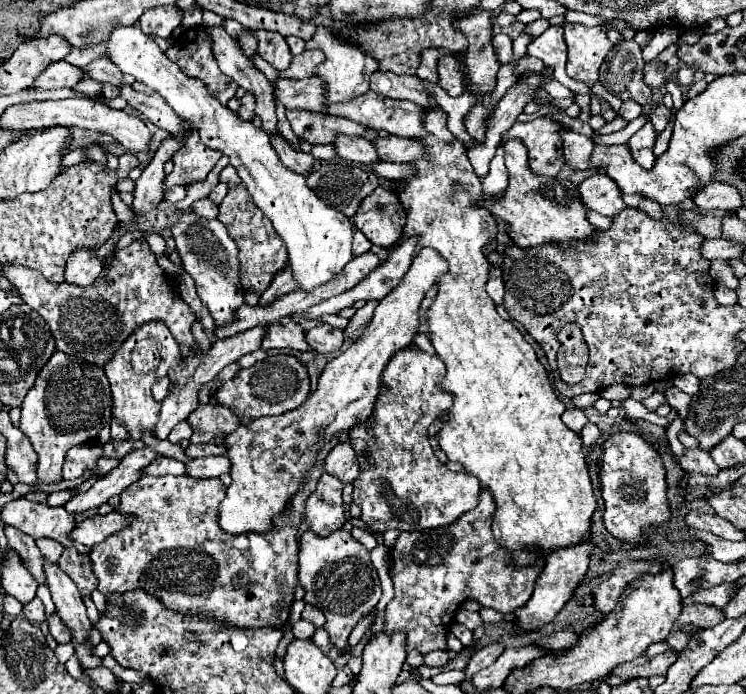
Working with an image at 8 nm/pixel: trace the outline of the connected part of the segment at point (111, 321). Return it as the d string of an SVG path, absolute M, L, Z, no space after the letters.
M137 239L131 245L127 245L125 249L117 251L113 261L107 267L103 267L97 281L85 289L81 289L79 285L69 285L67 281L51 283L37 269L29 269L23 265L1 265L1 273L19 291L23 303L27 303L37 313L41 313L41 317L51 327L51 333L57 341L57 349L63 353L79 353L85 361L93 361L95 365L105 365L113 357L113 353L123 345L123 341L137 327L141 327L143 323L149 323L149 321L163 321L169 327L169 331L173 333L173 337L177 339L177 343L181 343L185 347L195 347L195 343L193 343L195 339L191 335L191 323L195 321L195 315L185 301L171 295L171 283L169 283L167 275L163 273L163 269L157 265L155 255L151 253L145 239Z

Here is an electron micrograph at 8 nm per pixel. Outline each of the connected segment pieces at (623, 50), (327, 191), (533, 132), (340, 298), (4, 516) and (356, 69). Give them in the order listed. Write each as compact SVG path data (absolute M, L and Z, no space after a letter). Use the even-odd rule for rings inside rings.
M621 41L613 45L609 55L601 65L599 81L603 87L617 95L621 101L637 101L639 105L651 103L651 87L643 81L645 61L641 57L641 47L635 41Z
M325 163L307 175L307 185L321 201L353 217L359 203L379 185L379 177L363 165Z
M537 117L527 123L515 123L505 133L503 141L521 139L529 151L529 165L544 165L548 167L544 173L548 173L549 177L557 177L563 169L563 161L557 153L557 149L563 143L563 129L567 127L551 117Z
M417 237L403 241L403 245L393 249L393 253L389 255L389 261L385 265L381 265L373 273L369 273L361 283L357 283L353 289L349 289L349 293L341 293L337 297L331 297L329 301L321 301L319 305L315 305L315 309L305 309L303 315L307 319L317 319L325 313L337 313L343 307L351 307L357 299L369 301L369 299L385 297L389 291L393 291L399 285L399 281L407 273L413 253L415 253L415 243L417 243Z
M13 499L1 509L1 521L5 521L5 525L13 525L33 539L51 537L63 547L75 547L79 553L89 555L89 549L81 549L81 545L69 541L69 533L75 527L74 516L63 506L51 507L47 503L27 499Z
M317 29L317 33L313 35L313 43L309 41L307 47L321 49L327 57L325 65L319 65L317 73L327 85L329 103L349 101L351 97L357 97L357 95L363 95L369 91L369 77L371 77L371 73L375 73L379 69L377 61L373 61L369 55L361 53L359 49L353 49L353 45L345 45L345 41L337 41L337 37L333 37L333 33L329 33L329 29Z

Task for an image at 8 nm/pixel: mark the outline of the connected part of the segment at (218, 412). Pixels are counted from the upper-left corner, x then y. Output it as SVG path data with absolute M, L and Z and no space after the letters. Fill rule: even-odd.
M219 404L200 405L189 417L193 427L193 443L209 443L217 433L231 433L239 427L239 417Z

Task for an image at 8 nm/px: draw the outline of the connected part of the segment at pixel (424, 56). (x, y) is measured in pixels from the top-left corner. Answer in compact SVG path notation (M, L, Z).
M425 49L421 51L421 65L417 67L417 77L423 81L437 83L437 57L439 49Z

